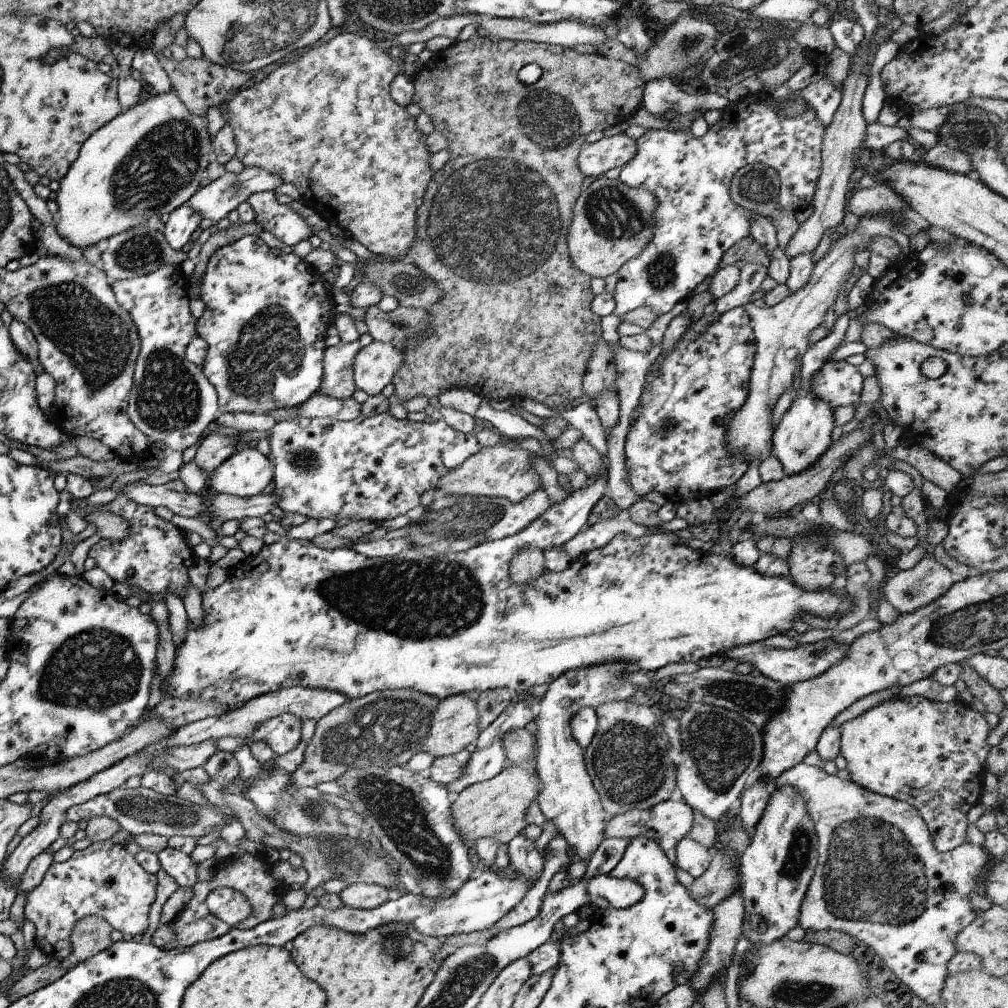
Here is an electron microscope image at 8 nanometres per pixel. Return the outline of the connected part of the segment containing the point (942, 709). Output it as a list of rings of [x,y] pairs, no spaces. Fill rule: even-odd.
[[[922,696],[892,697],[843,722],[839,730],[839,754],[845,759],[851,781],[871,792],[910,804],[925,821],[933,846],[940,853],[949,852],[964,842],[965,814],[980,802],[984,760],[990,748],[985,743],[990,730],[982,714],[956,699],[939,702]]]

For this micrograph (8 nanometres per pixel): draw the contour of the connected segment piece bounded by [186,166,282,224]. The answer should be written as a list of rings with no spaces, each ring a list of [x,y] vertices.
[[[244,166],[238,174],[225,171],[215,181],[211,181],[199,190],[197,189],[186,203],[193,211],[199,213],[201,218],[209,218],[215,224],[219,219],[225,217],[228,212],[235,209],[238,204],[246,201],[248,196],[261,191],[273,191],[281,183],[280,176],[275,173],[270,173],[258,166]]]

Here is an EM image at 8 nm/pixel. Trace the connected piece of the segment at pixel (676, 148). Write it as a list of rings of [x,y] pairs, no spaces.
[[[762,92],[747,95],[738,102],[728,102],[722,109],[719,120],[710,126],[701,138],[693,138],[691,133],[678,133],[667,129],[648,129],[635,141],[633,158],[625,163],[618,175],[618,181],[631,188],[652,193],[652,237],[632,259],[626,260],[614,272],[616,283],[612,297],[615,316],[637,307],[647,307],[656,316],[669,312],[676,302],[689,299],[689,293],[711,276],[723,253],[731,245],[750,234],[751,212],[733,204],[728,190],[732,176],[745,165],[759,163],[771,167],[778,176],[778,209],[797,212],[811,206],[817,179],[820,173],[820,144],[822,130],[814,110],[808,106],[805,112],[796,117],[785,118],[776,110],[776,104],[786,98],[769,98]]]

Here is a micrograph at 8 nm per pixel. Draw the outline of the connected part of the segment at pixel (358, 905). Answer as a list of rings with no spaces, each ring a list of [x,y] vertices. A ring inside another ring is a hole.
[[[352,880],[338,895],[343,905],[354,909],[372,909],[392,897],[385,887],[375,883],[355,883]]]

